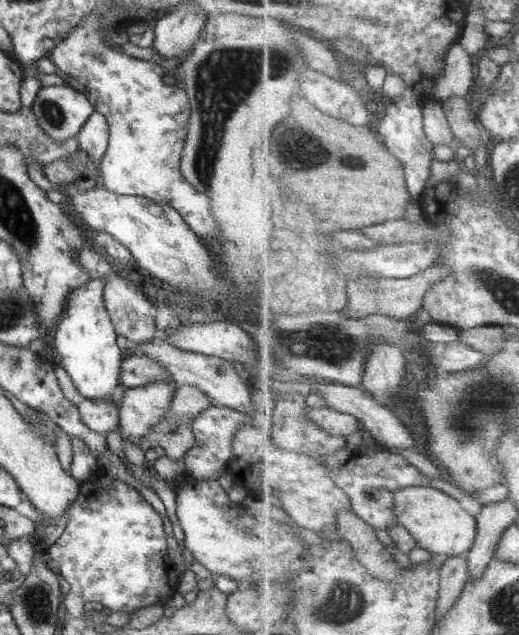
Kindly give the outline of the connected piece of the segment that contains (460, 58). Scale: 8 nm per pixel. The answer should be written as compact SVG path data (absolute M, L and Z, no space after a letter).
M461 40L450 50L448 64L447 76L439 85L437 96L442 101L452 96L469 97L470 88L474 87L476 64Z

